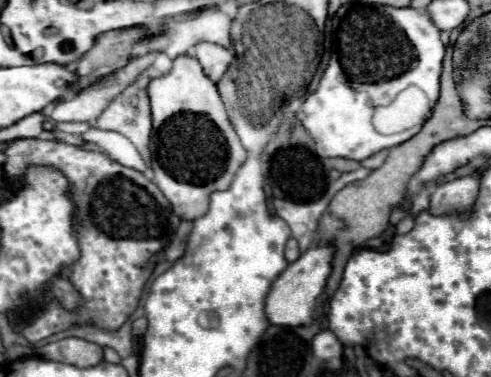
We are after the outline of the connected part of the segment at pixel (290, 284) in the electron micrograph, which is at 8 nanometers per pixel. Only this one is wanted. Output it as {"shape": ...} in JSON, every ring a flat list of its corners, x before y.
{"shape":[[316,243,306,253,300,255,298,261,290,263,288,269,276,279,268,297,266,297,266,315,272,325,280,327,302,327,312,323,312,313,316,307,316,299,322,295,326,281,332,273,332,259,336,247,332,243]]}

